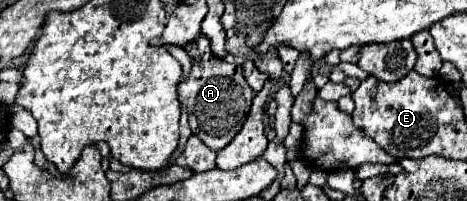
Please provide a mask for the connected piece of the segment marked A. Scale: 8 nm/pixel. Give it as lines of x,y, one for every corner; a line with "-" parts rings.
200,36
196,40
196,46
200,46
202,60
194,62
190,76
178,84
178,96
180,96
180,102
186,104
188,108
192,134
198,136
208,148
218,152
224,146
228,146
244,126
254,94
252,94
252,88
244,82
242,66
230,64
226,60
218,60
210,52
210,42
206,36

